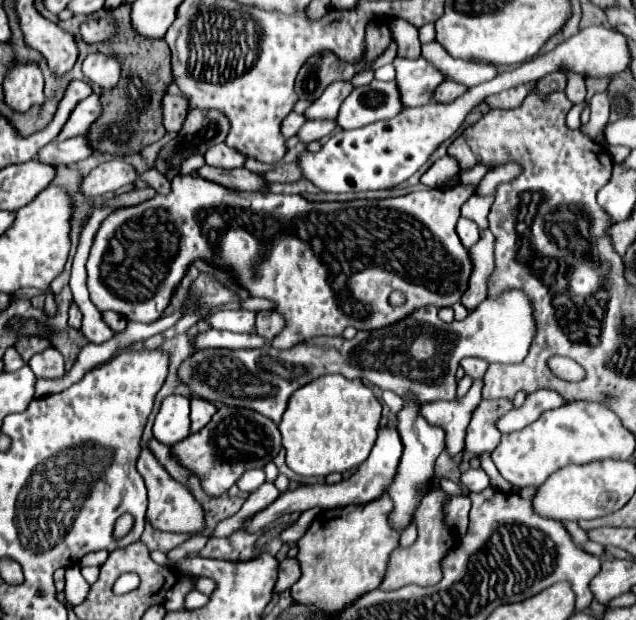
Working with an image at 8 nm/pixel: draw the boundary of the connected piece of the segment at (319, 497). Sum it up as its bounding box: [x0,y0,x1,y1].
[243,426,401,534]

